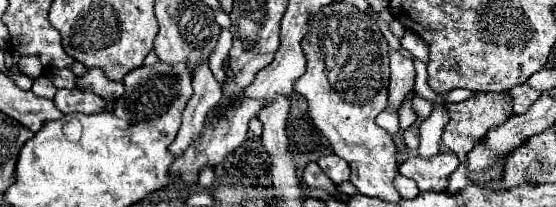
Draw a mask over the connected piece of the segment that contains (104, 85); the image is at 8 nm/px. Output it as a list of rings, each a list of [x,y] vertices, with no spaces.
[[[89,69],[89,73],[85,77],[79,77],[79,89],[83,91],[93,91],[103,99],[117,99],[123,95],[123,81],[113,81],[105,75],[105,71],[101,69]]]

